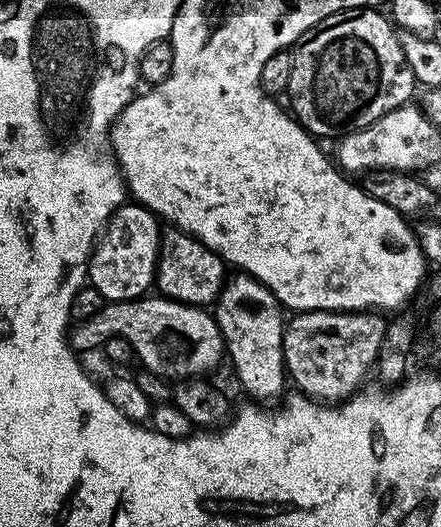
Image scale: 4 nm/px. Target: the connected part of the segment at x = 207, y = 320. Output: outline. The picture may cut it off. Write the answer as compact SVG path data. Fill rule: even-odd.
M143 295L136 301L111 301L103 304L96 315L77 322L69 330L68 340L70 348L79 354L85 355L89 349L101 350L108 339L123 337L132 343L134 356L140 362L141 368L152 371L157 377L163 379L189 379L201 378L203 375L210 375L214 368L221 361L224 361L224 346L220 327L214 322L213 312L196 305L185 305L183 302L174 301L172 298L163 295Z

